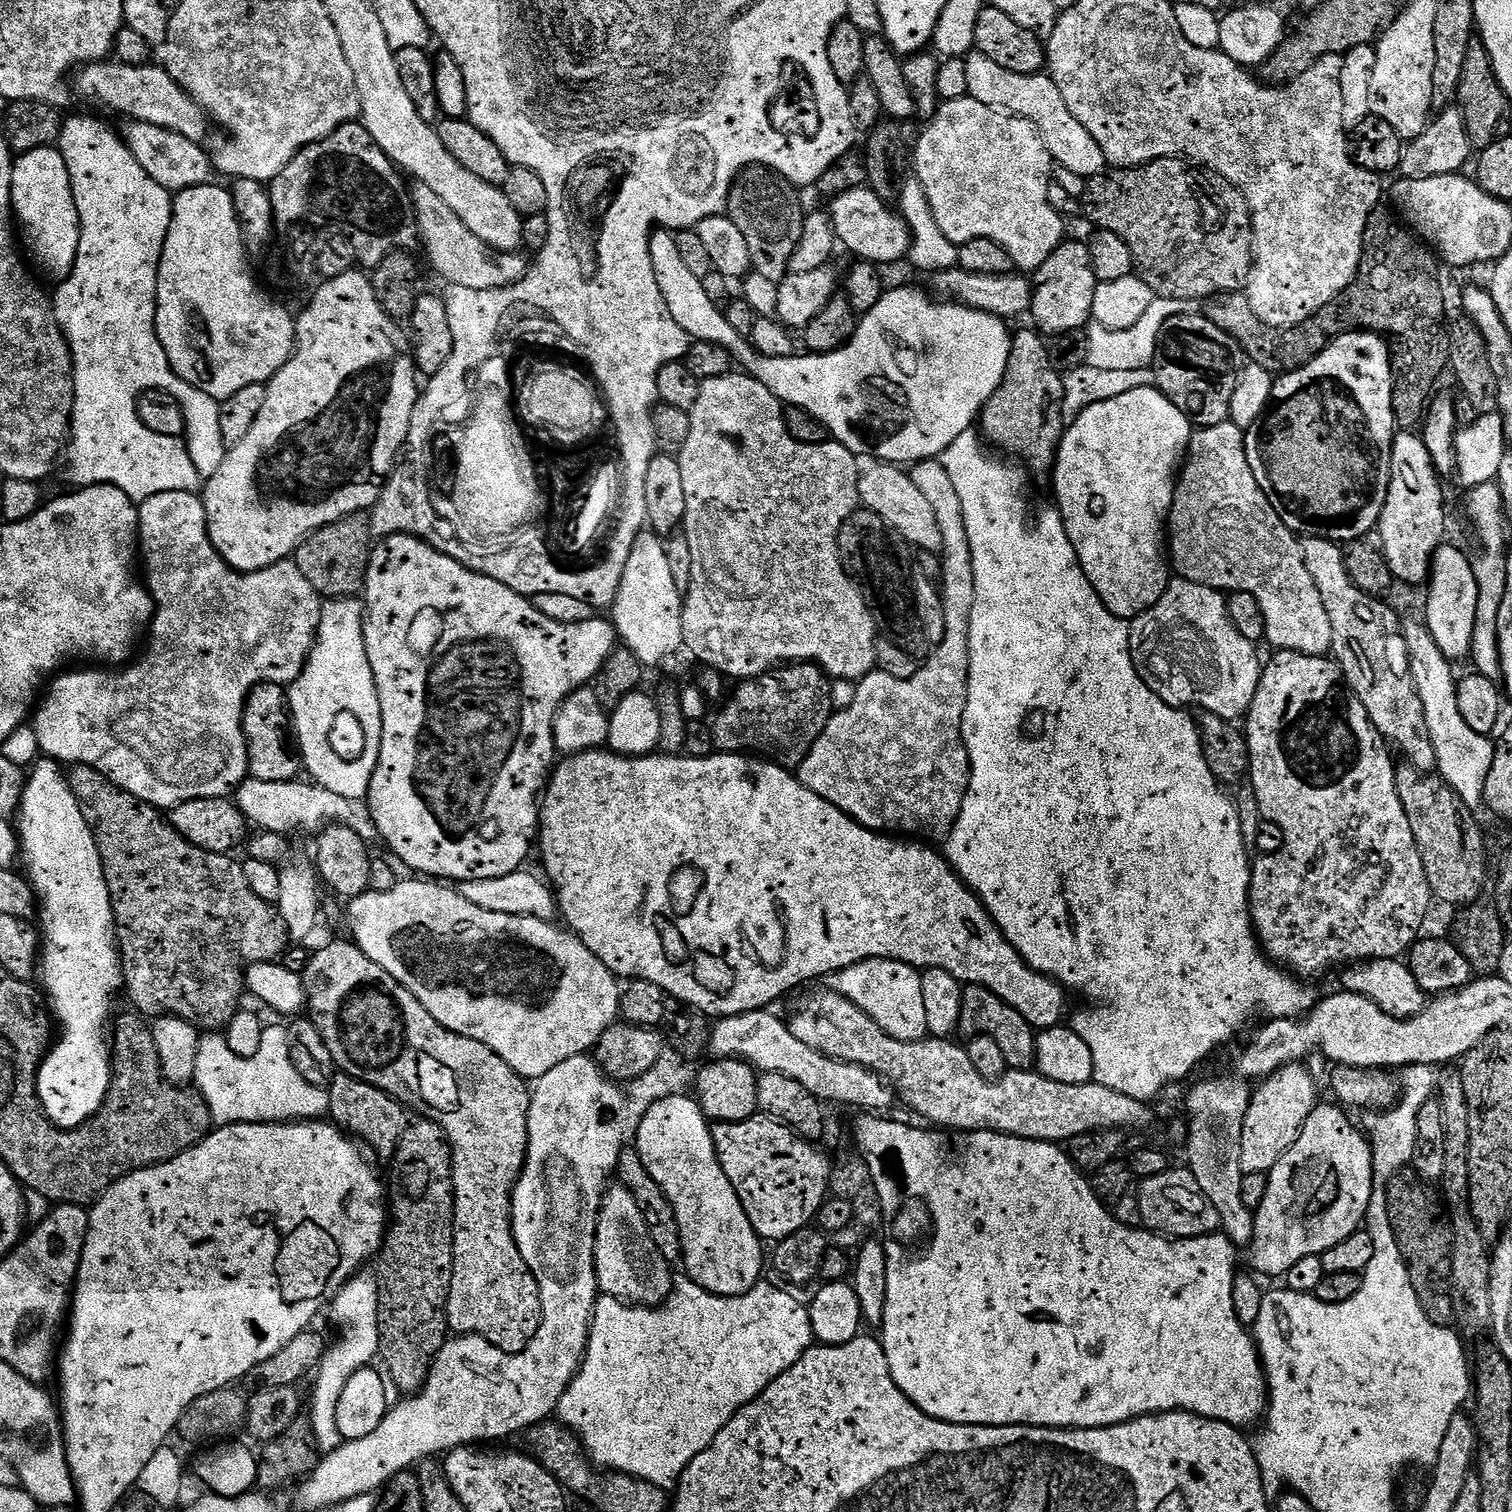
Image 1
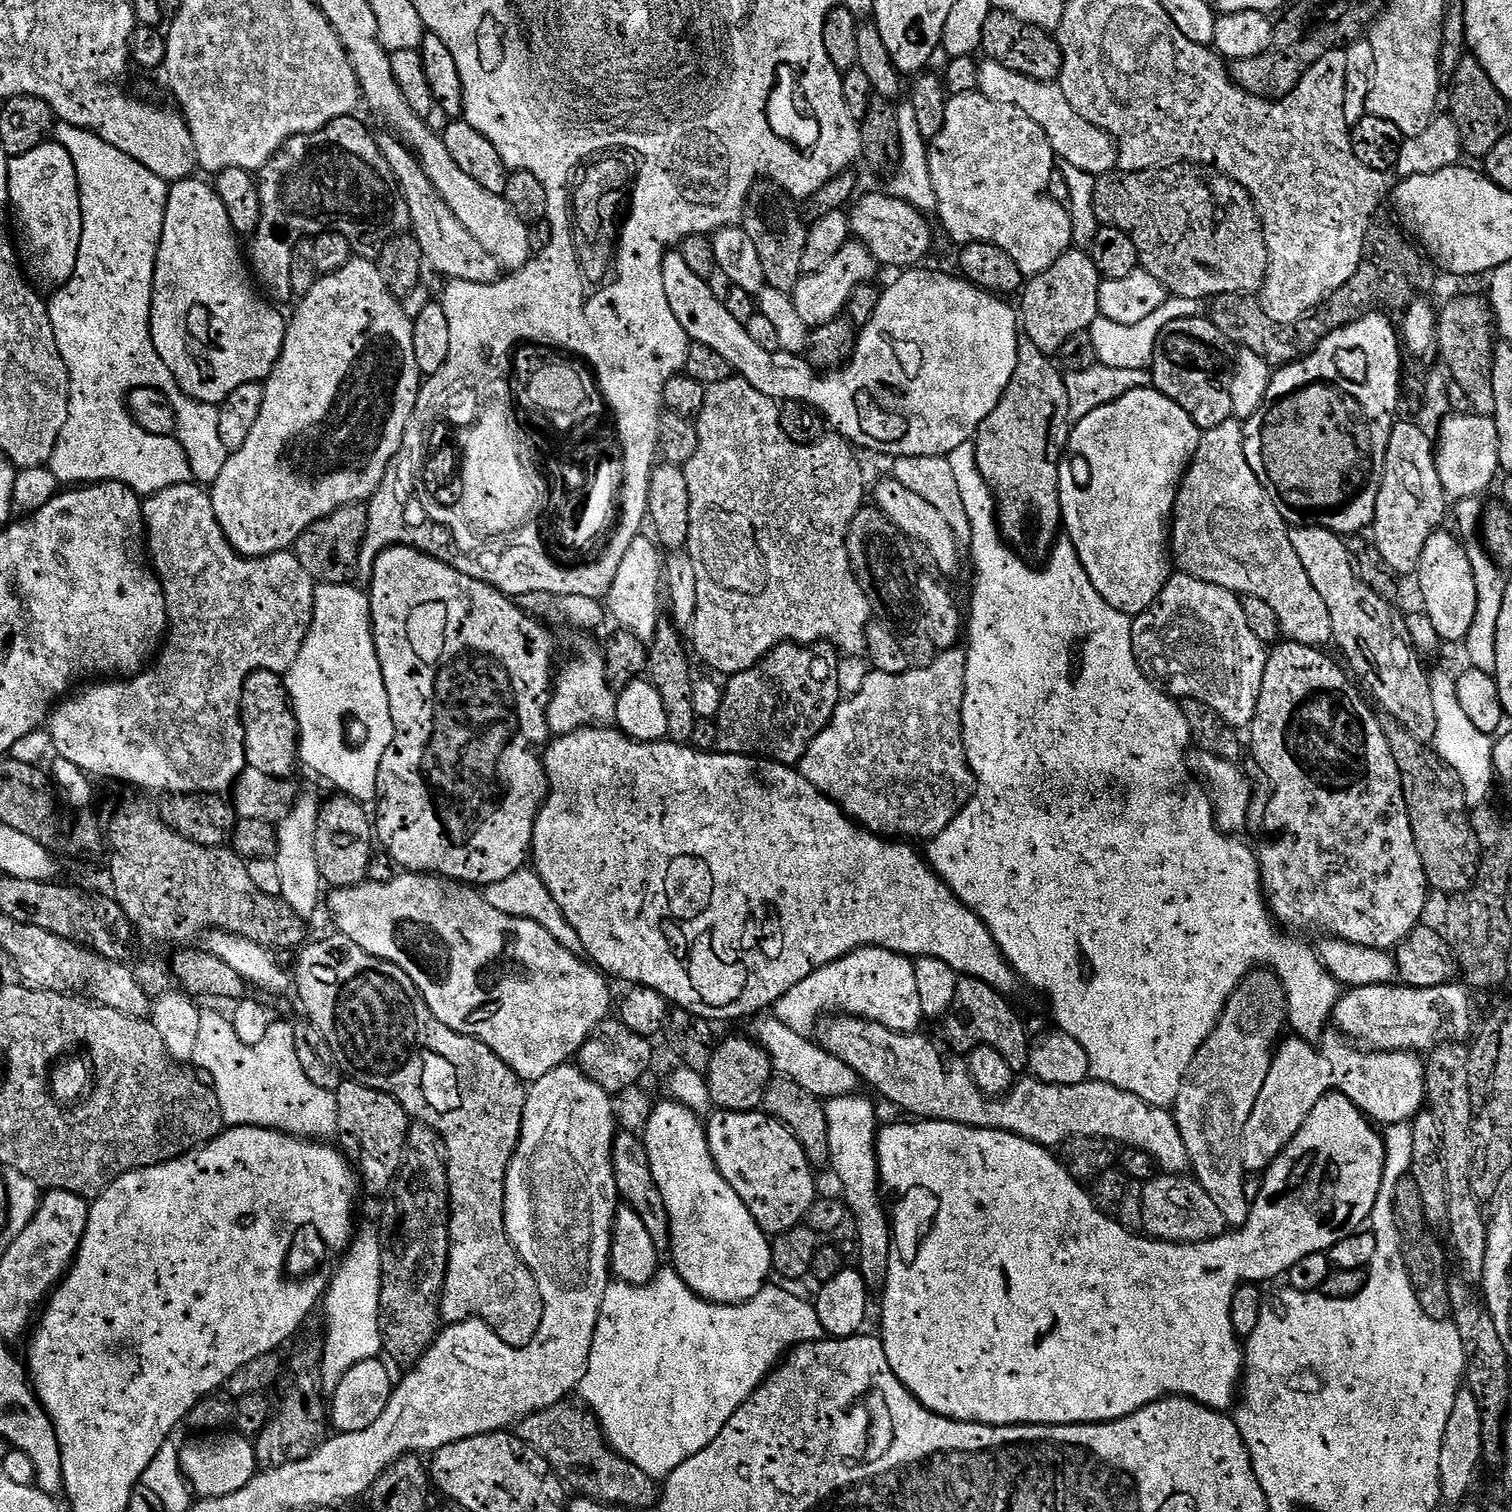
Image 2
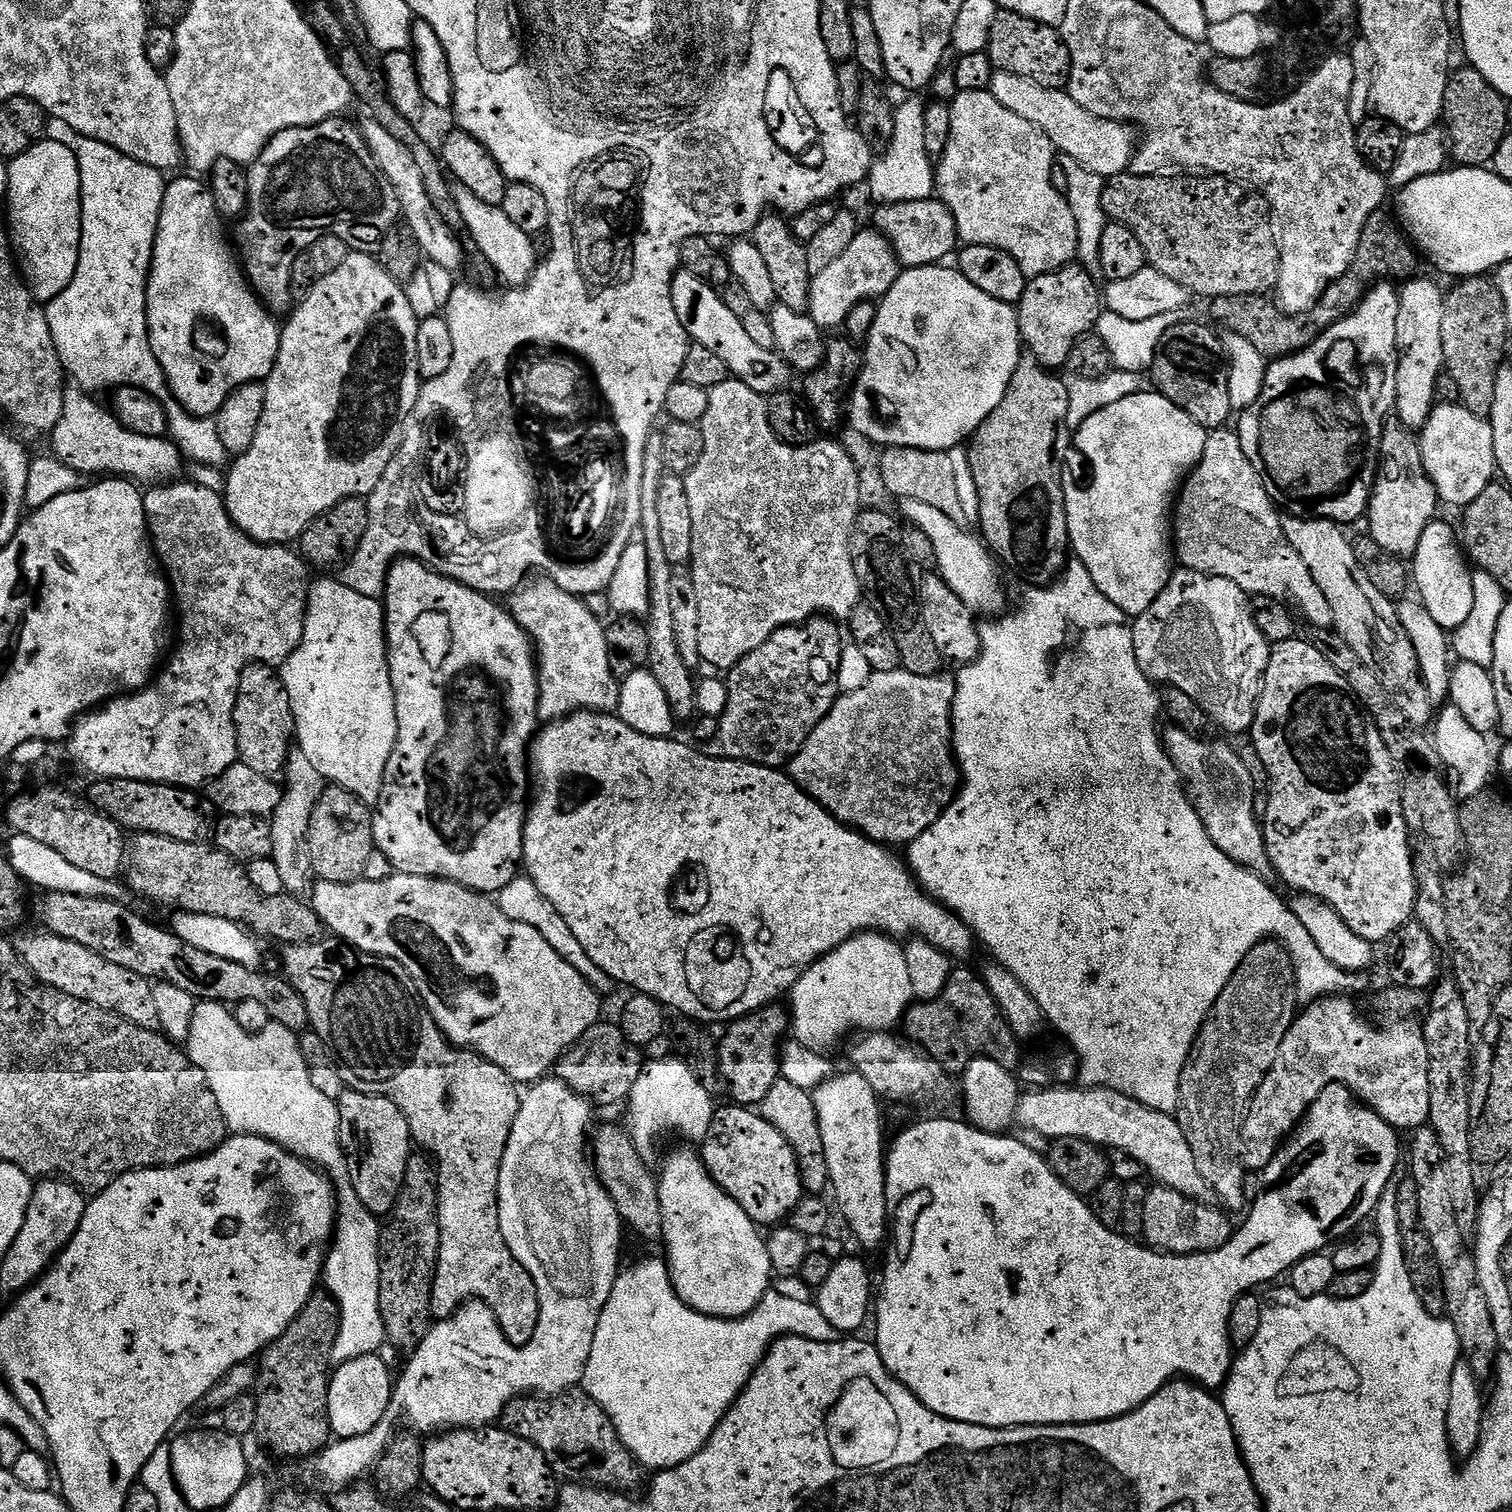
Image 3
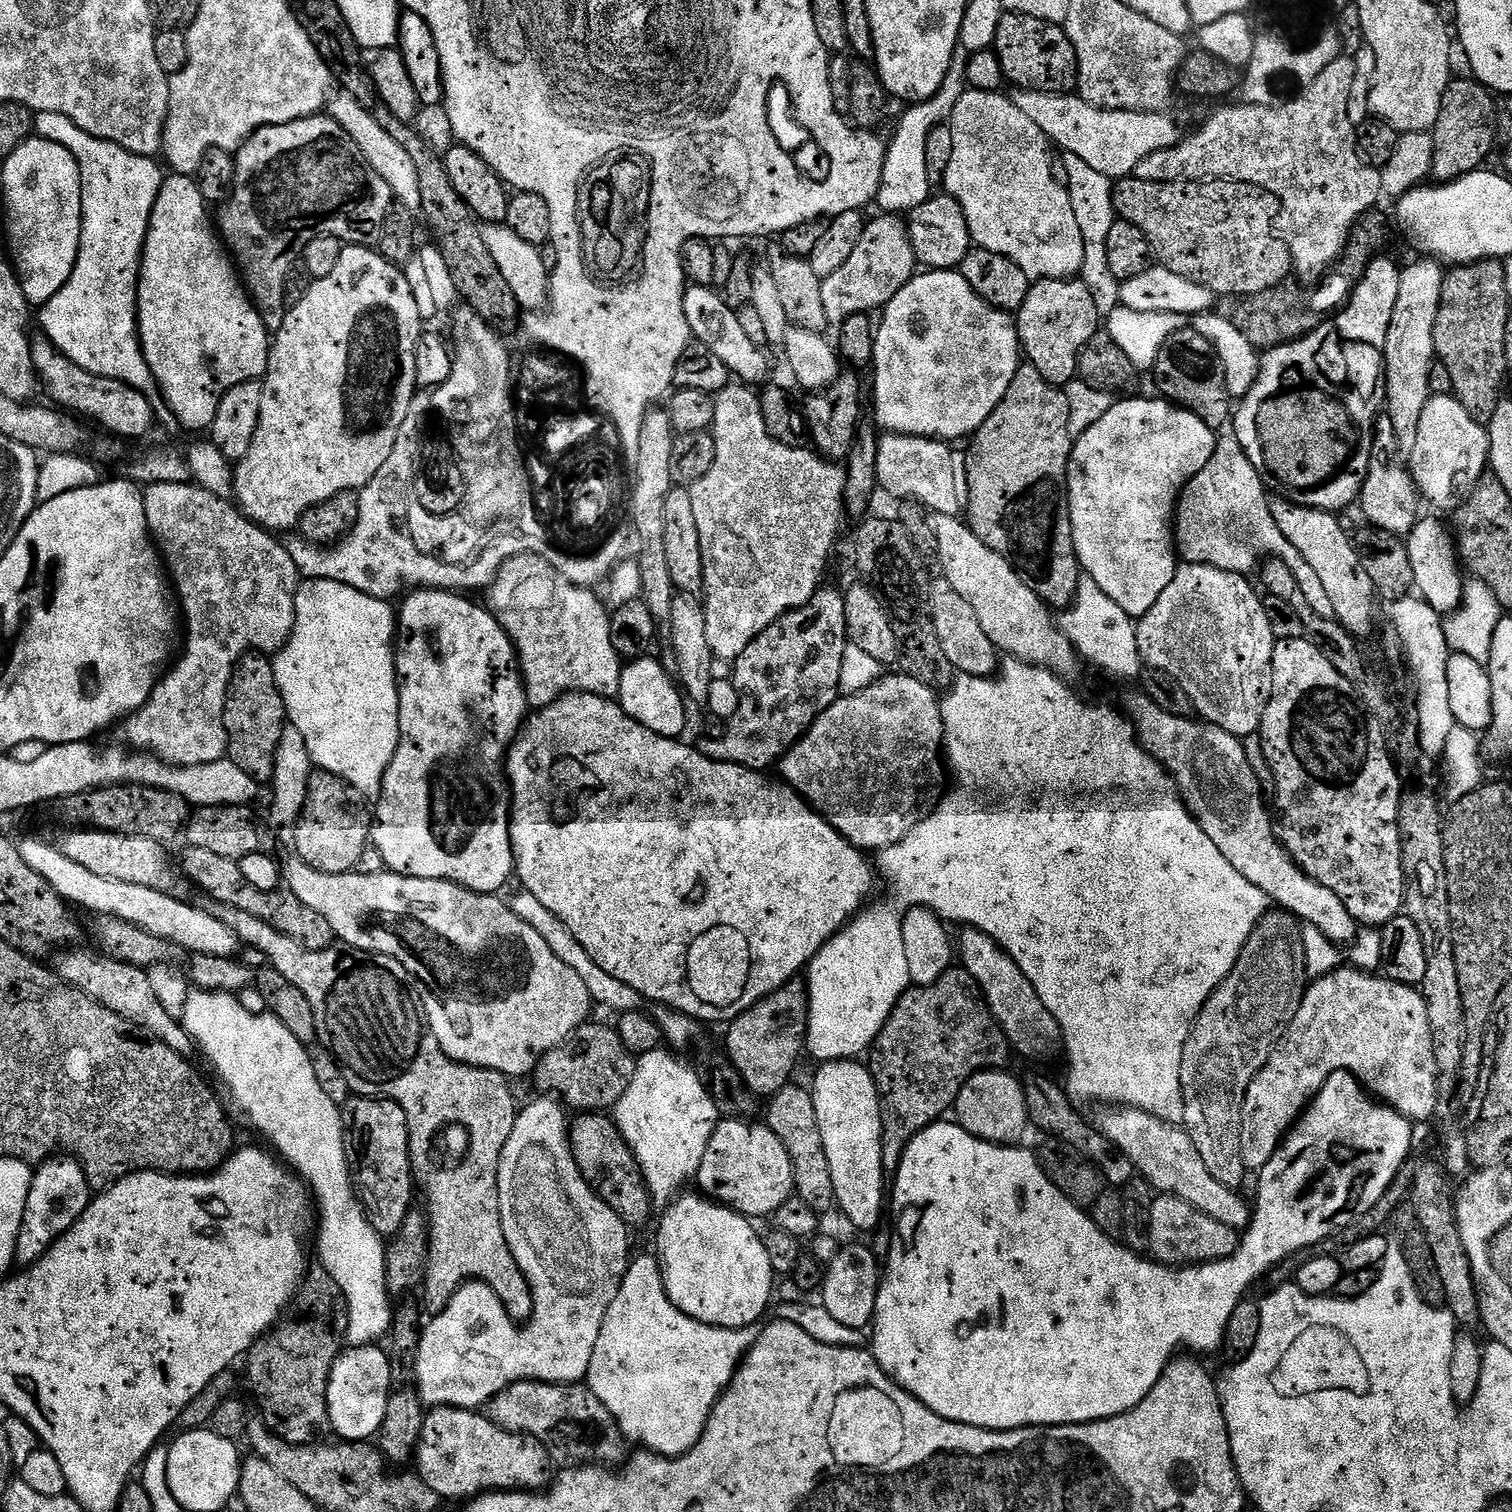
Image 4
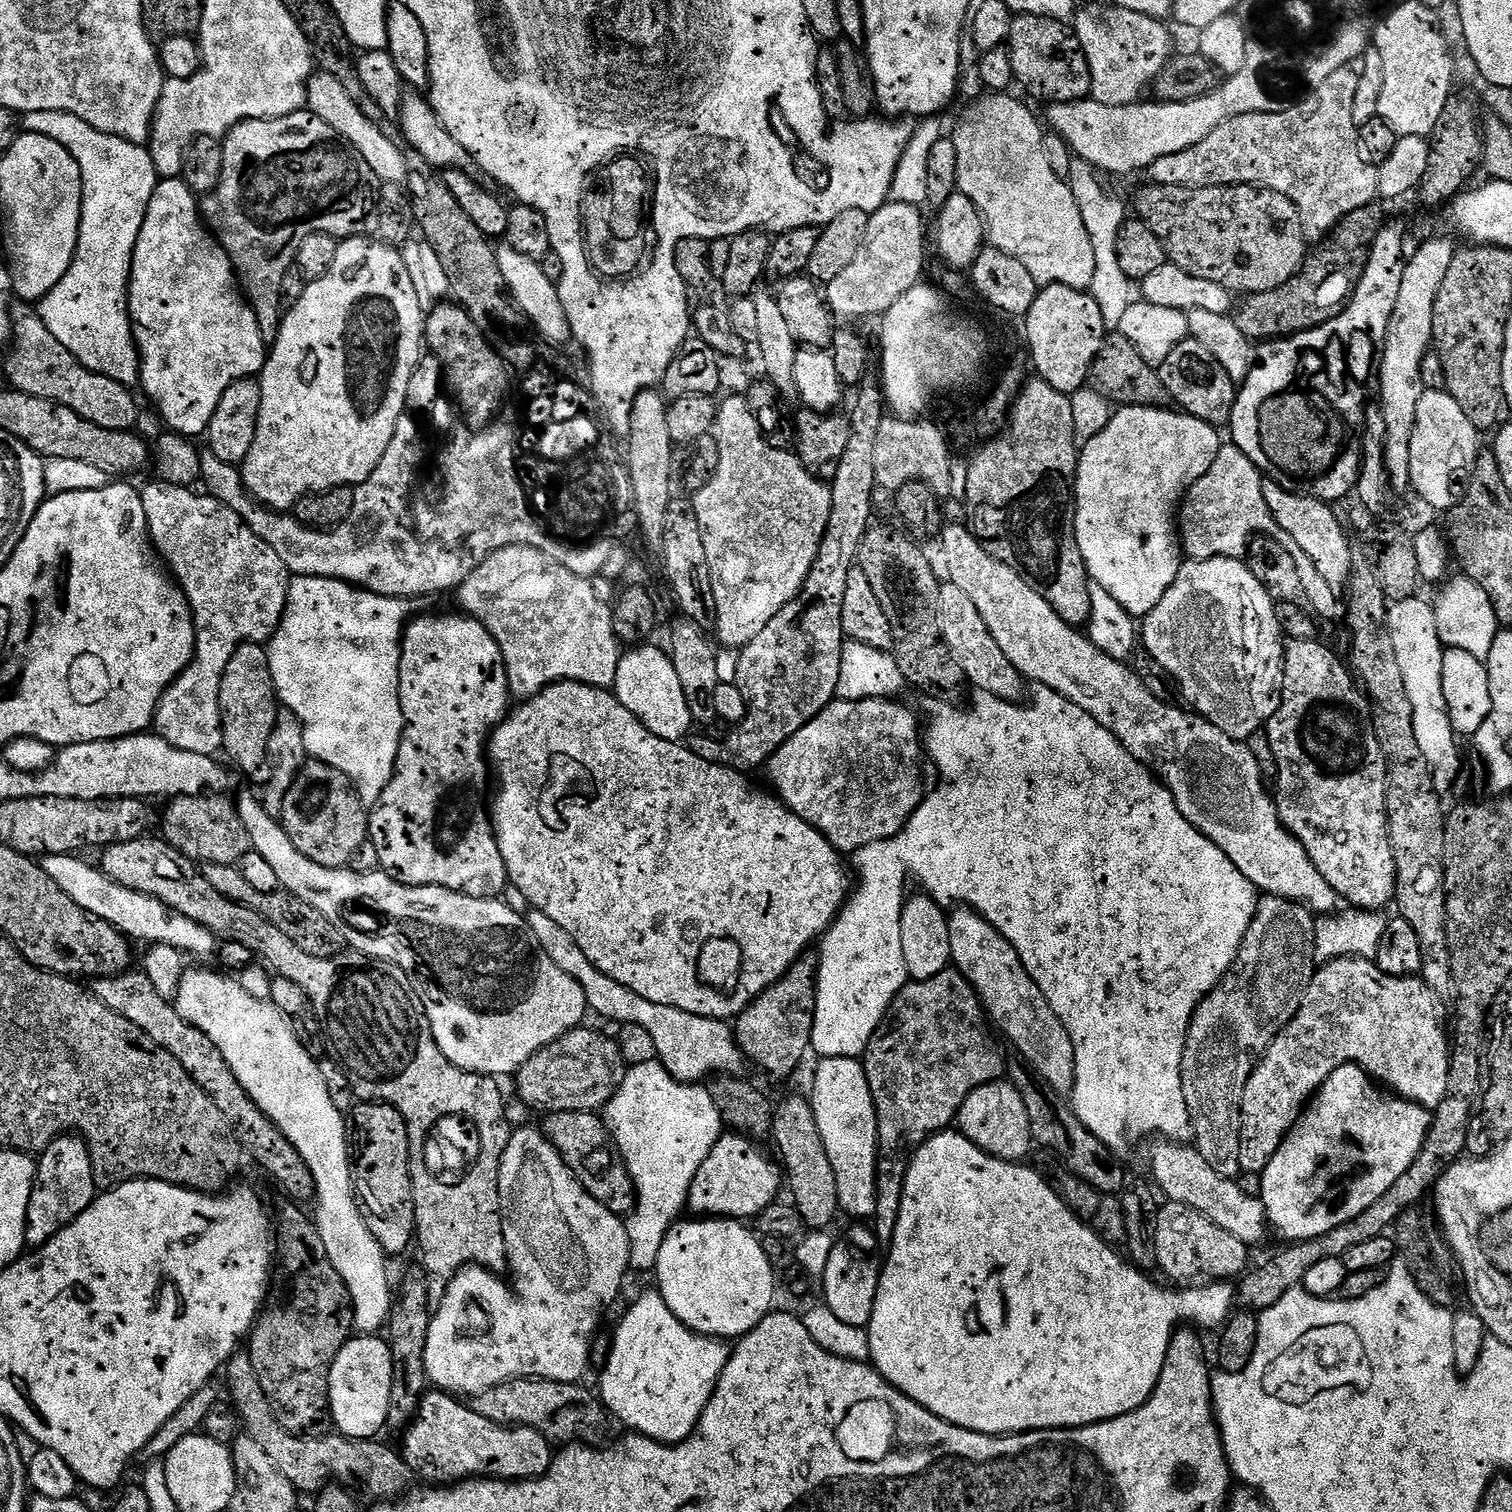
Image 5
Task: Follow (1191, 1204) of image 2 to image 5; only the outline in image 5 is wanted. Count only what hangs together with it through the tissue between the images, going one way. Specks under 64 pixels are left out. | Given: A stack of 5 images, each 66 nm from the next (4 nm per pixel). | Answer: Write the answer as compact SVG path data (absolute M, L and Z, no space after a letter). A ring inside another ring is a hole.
M1165 1203L1157 1214L1157 1264L1172 1281L1180 1286L1199 1286L1228 1282L1239 1277L1249 1267L1249 1245L1243 1244L1234 1234L1222 1230L1206 1214L1198 1214L1185 1204Z

